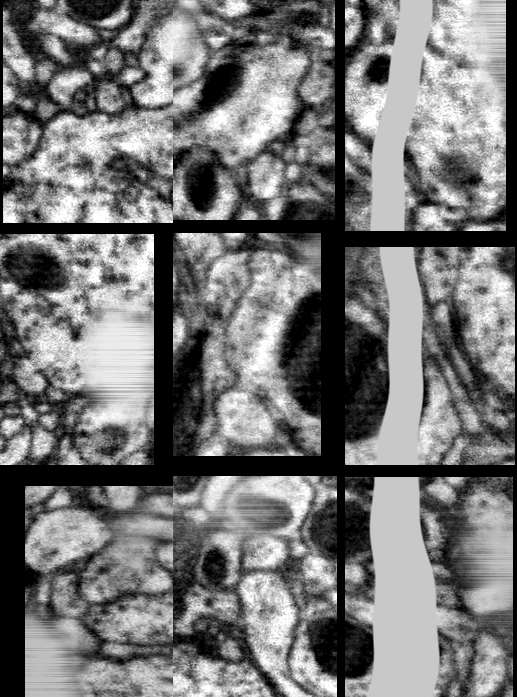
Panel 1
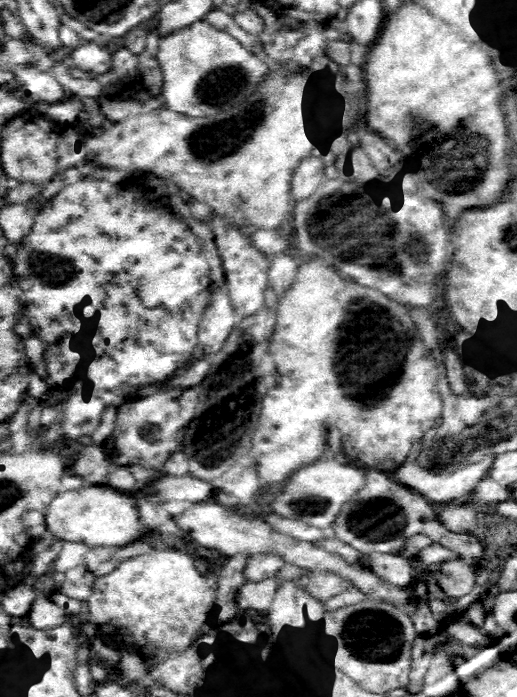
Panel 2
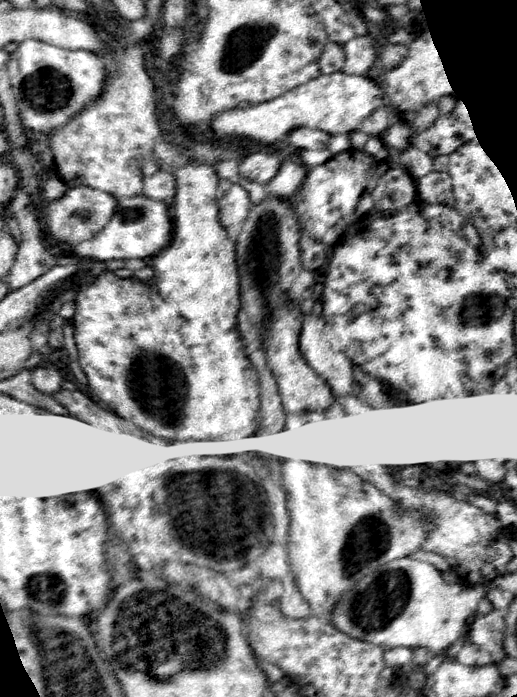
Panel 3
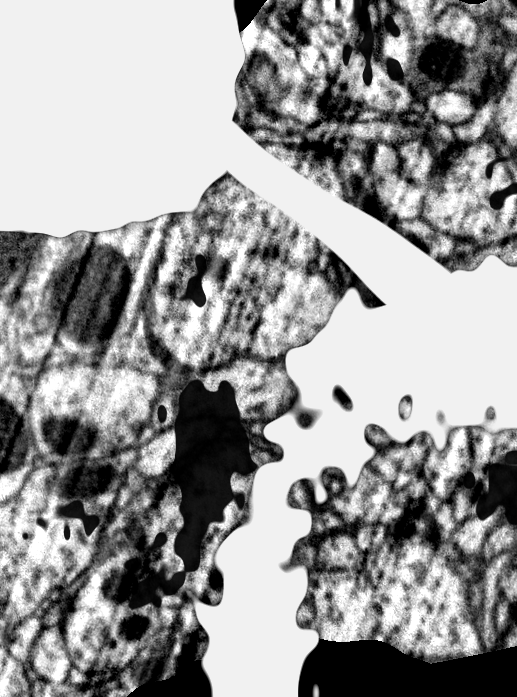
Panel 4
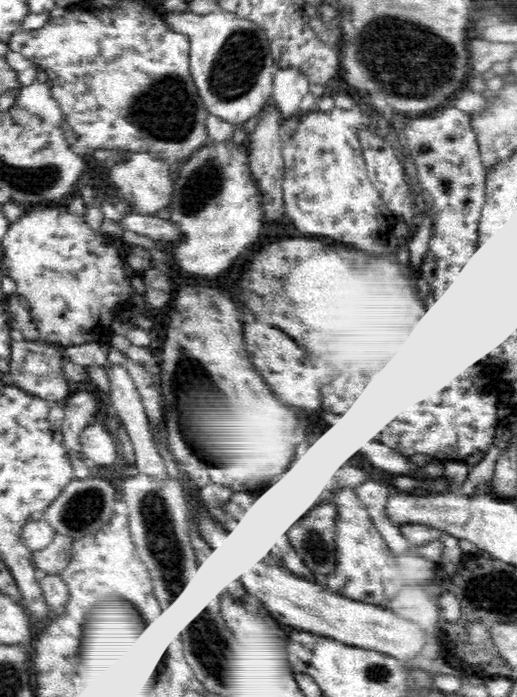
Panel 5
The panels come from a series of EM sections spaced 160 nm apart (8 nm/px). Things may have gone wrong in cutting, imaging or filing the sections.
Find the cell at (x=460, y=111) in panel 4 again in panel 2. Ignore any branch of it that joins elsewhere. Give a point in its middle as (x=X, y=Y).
(x=457, y=578)

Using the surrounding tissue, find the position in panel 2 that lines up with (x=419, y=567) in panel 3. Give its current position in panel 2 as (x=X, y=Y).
(x=186, y=100)

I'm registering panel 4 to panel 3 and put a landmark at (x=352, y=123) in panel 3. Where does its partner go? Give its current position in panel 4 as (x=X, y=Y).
(x=423, y=483)

